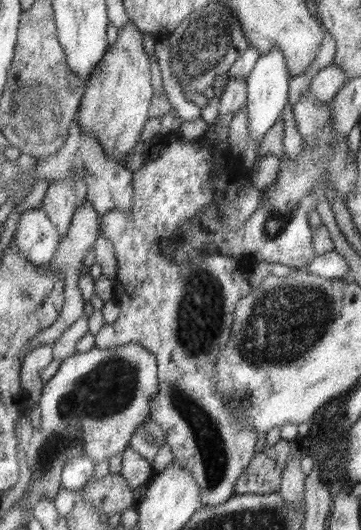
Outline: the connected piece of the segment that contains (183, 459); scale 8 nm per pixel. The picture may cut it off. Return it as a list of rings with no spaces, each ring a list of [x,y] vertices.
[[[210,124],[210,127],[206,130],[204,139],[208,140],[208,142],[204,142],[204,144],[199,144],[196,141],[187,142],[186,140],[181,140],[175,136],[170,138],[169,146],[163,146],[164,149],[160,152],[160,158],[158,158],[154,164],[145,164],[140,170],[134,173],[134,206],[132,206],[132,210],[126,212],[126,210],[116,208],[116,210],[102,214],[102,235],[113,243],[113,249],[116,252],[119,262],[118,274],[114,284],[116,284],[116,300],[118,300],[121,305],[121,316],[112,325],[104,324],[100,332],[95,336],[97,348],[114,349],[130,344],[131,346],[144,347],[152,353],[155,353],[156,357],[158,357],[160,390],[158,391],[158,396],[155,396],[155,400],[152,402],[150,420],[161,426],[165,437],[167,438],[167,444],[172,448],[175,457],[180,460],[180,464],[184,464],[183,468],[188,468],[188,470],[192,472],[192,476],[195,476],[196,482],[200,484],[200,490],[202,490],[200,491],[200,496],[203,497],[203,502],[207,506],[224,504],[224,502],[228,502],[228,500],[236,495],[236,482],[238,482],[240,476],[244,474],[244,470],[250,466],[252,459],[255,458],[255,455],[257,454],[256,440],[258,440],[258,434],[255,432],[256,428],[252,428],[252,424],[248,424],[248,420],[244,420],[244,416],[240,416],[238,402],[224,396],[224,392],[220,392],[218,385],[215,384],[215,372],[217,372],[217,369],[215,368],[215,357],[220,353],[222,348],[225,348],[225,345],[230,339],[231,329],[235,324],[234,312],[236,306],[244,299],[244,296],[249,296],[250,291],[252,291],[252,284],[250,281],[251,272],[248,269],[244,270],[244,266],[242,266],[242,262],[240,262],[240,257],[212,254],[212,252],[200,252],[198,256],[194,256],[194,258],[190,258],[190,260],[176,260],[174,256],[171,256],[171,254],[167,252],[168,243],[184,243],[184,239],[187,239],[187,236],[184,236],[184,233],[192,227],[192,223],[196,222],[196,217],[204,214],[204,209],[212,206],[212,203],[216,203],[216,206],[220,209],[220,217],[222,217],[224,225],[230,227],[230,229],[244,227],[244,223],[248,223],[248,219],[252,217],[254,211],[256,211],[256,209],[260,207],[260,203],[262,203],[260,202],[260,192],[258,192],[258,190],[244,190],[242,187],[234,187],[232,190],[226,190],[226,188],[232,184],[230,174],[226,174],[224,170],[222,170],[222,172],[216,172],[216,170],[214,170],[214,159],[216,159],[216,163],[220,165],[219,157],[216,156],[215,145],[212,144],[212,136],[210,136],[212,129],[214,129],[212,126],[214,125],[216,124]]]

